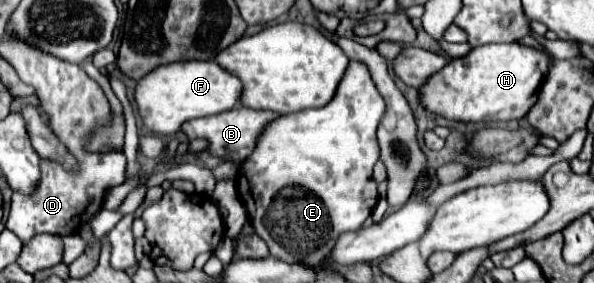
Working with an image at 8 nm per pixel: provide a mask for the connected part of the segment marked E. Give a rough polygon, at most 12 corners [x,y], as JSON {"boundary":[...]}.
{"boundary":[[350,61],[236,187],[270,255],[320,265],[378,203],[384,99]]}

